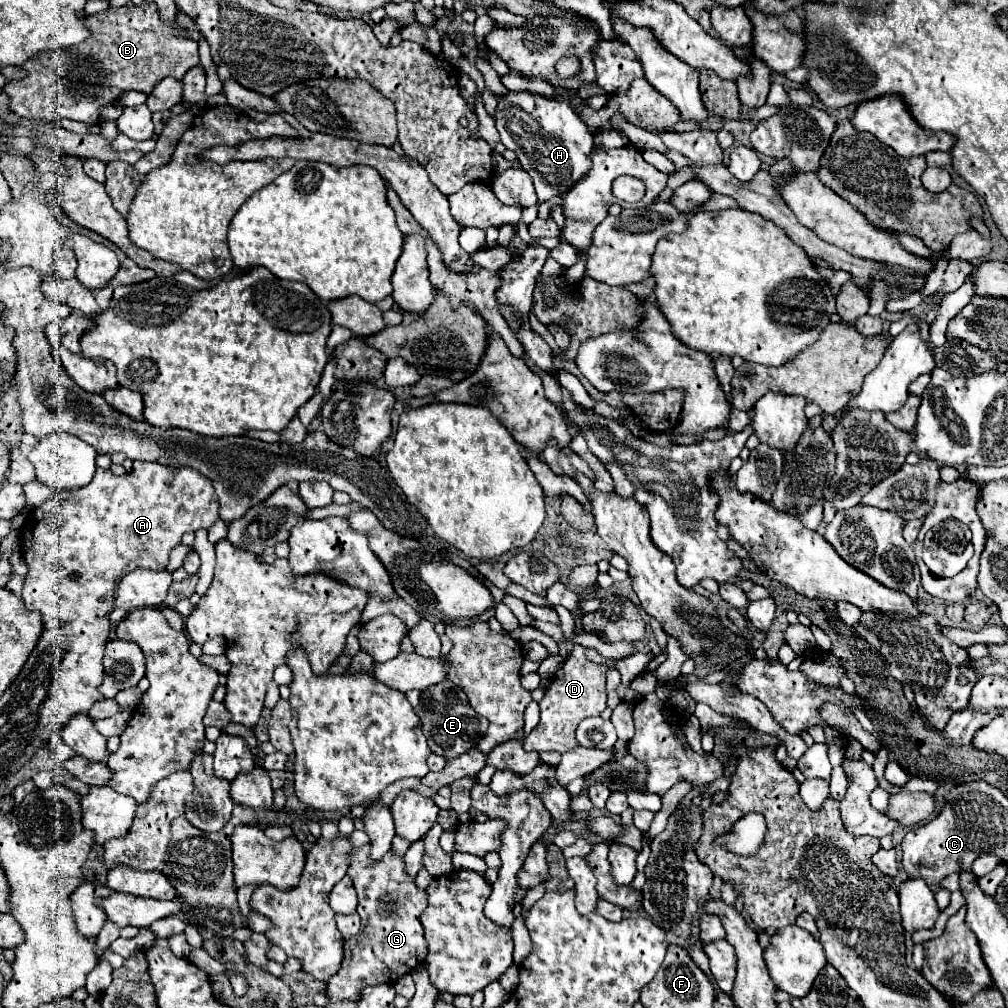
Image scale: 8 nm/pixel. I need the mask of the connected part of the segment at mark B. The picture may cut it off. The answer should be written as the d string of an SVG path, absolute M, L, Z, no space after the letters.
M127 3L123 7L109 7L103 13L91 15L85 21L85 27L89 29L89 37L75 45L75 47L65 47L65 49L57 49L57 51L43 51L39 53L37 59L31 59L23 65L23 69L27 71L25 79L19 81L7 81L5 85L5 93L9 97L9 109L25 119L71 119L71 121L83 121L87 125L93 125L97 121L97 113L99 107L113 103L121 93L137 89L143 93L151 93L151 87L155 87L155 83L159 83L159 79L163 77L175 77L175 79L183 79L183 75L193 69L199 67L199 53L197 53L197 43L191 43L189 39L179 39L177 35L173 35L171 25L163 23L159 17L157 7L151 3L141 3L141 5L133 5Z

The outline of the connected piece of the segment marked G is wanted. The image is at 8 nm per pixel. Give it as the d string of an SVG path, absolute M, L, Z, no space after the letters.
M367 845L355 847L349 853L349 869L347 875L353 879L353 887L357 891L357 913L361 917L361 935L355 935L343 943L343 961L341 969L327 981L327 1005L335 1001L357 1001L359 991L367 985L379 985L379 983L391 983L393 979L399 977L397 967L405 965L409 969L419 967L425 957L427 957L427 941L423 937L423 927L421 927L421 913L427 907L427 893L421 891L415 881L407 875L403 875L403 857L395 857L393 853L387 853L379 863L371 863L367 859Z

